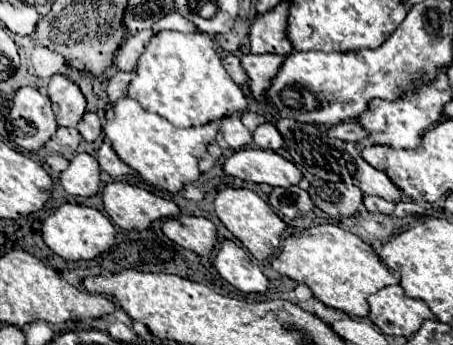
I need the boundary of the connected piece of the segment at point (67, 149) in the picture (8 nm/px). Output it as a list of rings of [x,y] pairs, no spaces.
[[[58,127],[56,135],[54,135],[54,141],[62,147],[62,155],[66,155],[66,157],[72,157],[76,153],[80,139],[82,137],[76,129],[66,129],[66,127]]]

